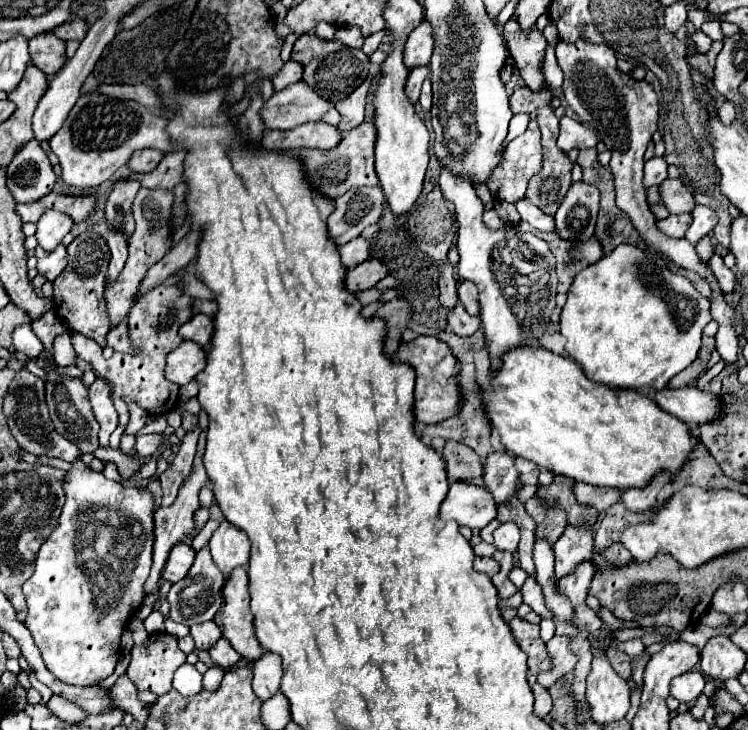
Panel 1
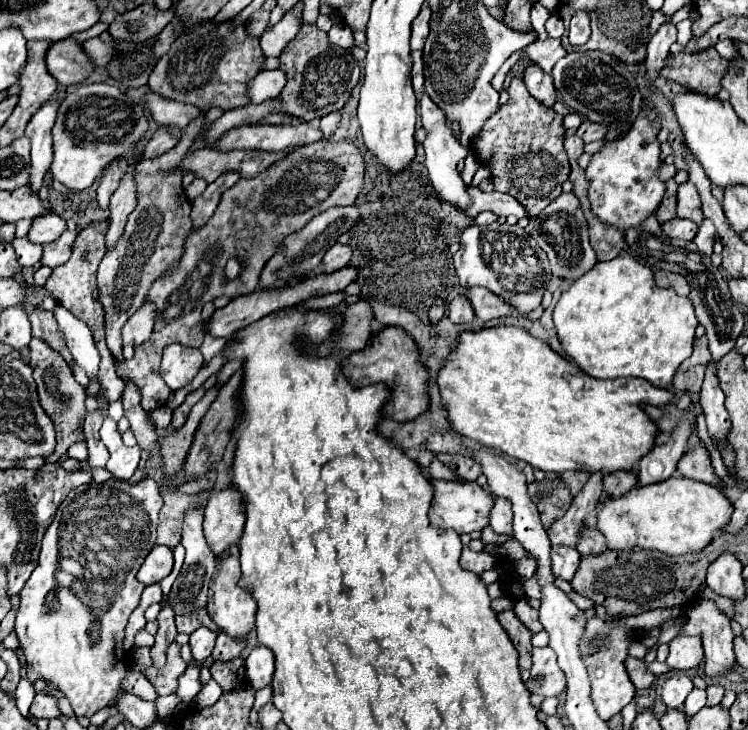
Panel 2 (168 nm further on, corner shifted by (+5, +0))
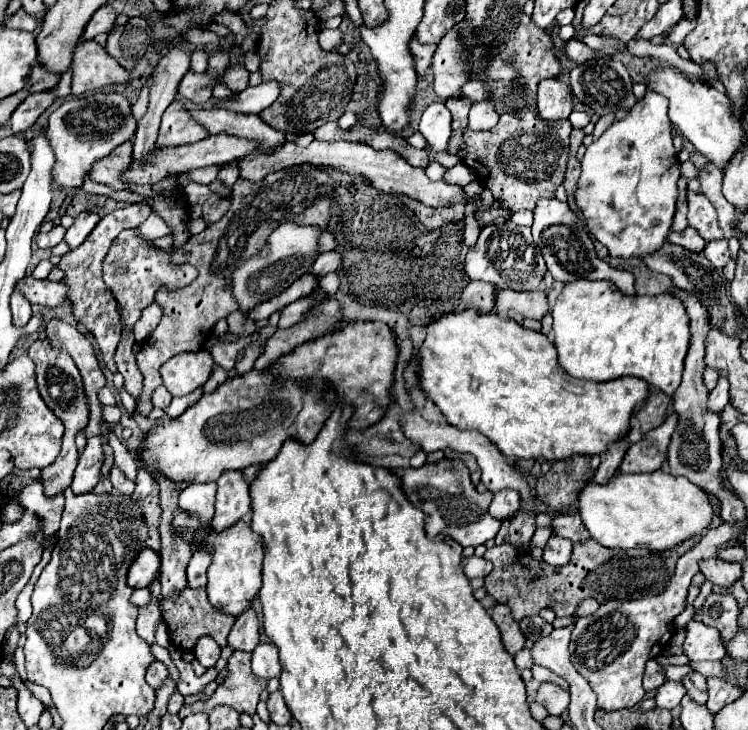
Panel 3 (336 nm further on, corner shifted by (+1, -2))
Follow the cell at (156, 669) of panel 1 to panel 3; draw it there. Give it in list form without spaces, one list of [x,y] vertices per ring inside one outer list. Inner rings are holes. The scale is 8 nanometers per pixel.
[[[172,646],[169,648],[170,656],[178,669],[178,673],[180,673],[180,681],[178,681],[178,691],[184,695],[184,697],[188,697],[188,695],[198,695],[198,693],[202,693],[202,689],[210,683],[210,681],[214,681],[216,679],[216,671],[214,669],[208,669],[202,677],[196,677],[194,675],[194,669],[192,669],[192,665],[188,663],[188,661],[184,661],[182,659],[182,651],[176,646]]]

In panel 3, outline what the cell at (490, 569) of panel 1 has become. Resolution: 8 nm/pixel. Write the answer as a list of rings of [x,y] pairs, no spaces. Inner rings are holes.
[[[476,555],[464,557],[464,559],[462,559],[462,567],[464,567],[464,573],[466,573],[470,579],[472,579],[472,577],[486,577],[486,575],[492,571],[490,561],[486,561],[484,557],[476,557]]]

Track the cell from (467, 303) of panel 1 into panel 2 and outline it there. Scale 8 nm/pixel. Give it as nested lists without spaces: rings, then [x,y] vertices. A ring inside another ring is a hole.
[[[470,287],[468,289],[468,299],[472,301],[476,317],[480,317],[482,321],[508,317],[508,315],[516,313],[516,309],[510,309],[510,305],[506,305],[506,301],[502,301],[502,297],[490,293],[490,289]]]

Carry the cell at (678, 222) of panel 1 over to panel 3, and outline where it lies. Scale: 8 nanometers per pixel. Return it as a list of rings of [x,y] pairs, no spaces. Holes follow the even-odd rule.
[[[686,227],[684,231],[670,231],[668,241],[676,243],[676,245],[688,249],[688,251],[702,251],[704,245],[706,245],[706,241],[692,227]]]

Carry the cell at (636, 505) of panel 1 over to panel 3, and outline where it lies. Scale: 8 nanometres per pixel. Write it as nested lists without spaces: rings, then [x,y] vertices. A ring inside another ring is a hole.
[[[720,377],[718,385],[708,395],[708,411],[710,413],[722,413],[722,409],[728,405],[728,379]]]

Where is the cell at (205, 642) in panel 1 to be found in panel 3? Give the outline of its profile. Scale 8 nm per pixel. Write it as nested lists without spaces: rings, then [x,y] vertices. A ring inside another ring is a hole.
[[[204,635],[204,637],[200,637],[198,641],[196,641],[196,647],[194,647],[194,655],[196,655],[196,659],[204,665],[204,667],[214,667],[214,663],[218,661],[218,657],[220,657],[220,645],[212,639],[212,637],[208,637],[208,635]]]

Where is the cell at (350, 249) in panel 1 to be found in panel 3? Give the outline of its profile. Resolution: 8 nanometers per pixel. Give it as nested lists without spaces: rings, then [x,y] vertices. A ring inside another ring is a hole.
[[[338,251],[322,253],[322,255],[316,259],[316,263],[314,263],[314,267],[312,267],[312,273],[322,277],[322,275],[330,273],[330,271],[322,271],[322,269],[338,269],[340,263],[342,263],[342,255],[338,255]]]

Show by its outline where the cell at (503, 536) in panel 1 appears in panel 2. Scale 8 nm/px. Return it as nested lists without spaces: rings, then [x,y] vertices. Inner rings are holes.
[[[496,499],[494,501],[494,507],[490,509],[490,527],[496,533],[512,535],[512,509],[510,509],[510,501],[504,501],[504,499]]]

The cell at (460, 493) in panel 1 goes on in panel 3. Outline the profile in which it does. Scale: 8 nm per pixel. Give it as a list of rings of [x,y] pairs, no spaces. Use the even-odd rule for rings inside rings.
[[[442,459],[438,463],[426,463],[418,469],[392,469],[392,473],[398,473],[398,477],[402,479],[402,487],[410,503],[426,513],[426,533],[430,537],[444,533],[456,539],[462,547],[476,547],[496,537],[500,521],[490,517],[488,513],[492,493],[476,491],[470,481],[470,473],[462,461]]]

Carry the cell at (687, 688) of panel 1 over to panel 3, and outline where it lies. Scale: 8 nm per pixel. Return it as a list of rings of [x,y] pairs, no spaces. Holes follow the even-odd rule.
[[[666,681],[658,691],[656,691],[656,705],[660,709],[674,709],[680,705],[682,697],[686,695],[686,689],[680,681]]]

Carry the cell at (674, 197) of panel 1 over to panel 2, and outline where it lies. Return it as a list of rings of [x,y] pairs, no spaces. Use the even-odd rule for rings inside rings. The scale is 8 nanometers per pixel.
[[[690,181],[680,185],[680,189],[678,189],[678,217],[690,219],[696,225],[700,225],[704,221],[698,189],[694,185],[690,185]]]

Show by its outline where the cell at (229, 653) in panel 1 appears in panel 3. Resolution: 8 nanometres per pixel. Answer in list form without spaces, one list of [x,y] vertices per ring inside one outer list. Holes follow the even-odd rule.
[[[250,607],[240,617],[236,617],[236,623],[232,625],[232,631],[228,635],[228,647],[234,651],[252,653],[258,645],[258,637],[260,637],[260,625],[254,609]]]

